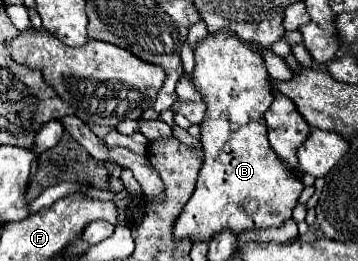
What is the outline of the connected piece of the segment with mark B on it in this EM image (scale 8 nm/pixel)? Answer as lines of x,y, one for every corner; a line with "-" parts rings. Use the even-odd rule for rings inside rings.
207,35
195,49
193,83
207,105
201,123
203,167
195,193
173,225
173,239
209,241
213,233
223,229
239,235
247,229
283,225
291,219
305,185
271,151
267,141
263,113
269,109
273,95
265,61
235,35

